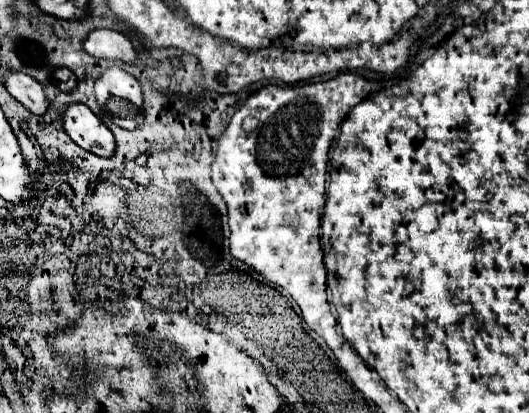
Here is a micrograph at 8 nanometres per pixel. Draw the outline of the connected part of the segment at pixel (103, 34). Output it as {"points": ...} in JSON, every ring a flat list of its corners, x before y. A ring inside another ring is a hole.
{"points":[[108,28,92,30,82,40,82,48,94,58,110,58,110,60,118,58,124,62,132,62,136,58,136,52,130,40,124,34,116,30,108,30]]}

